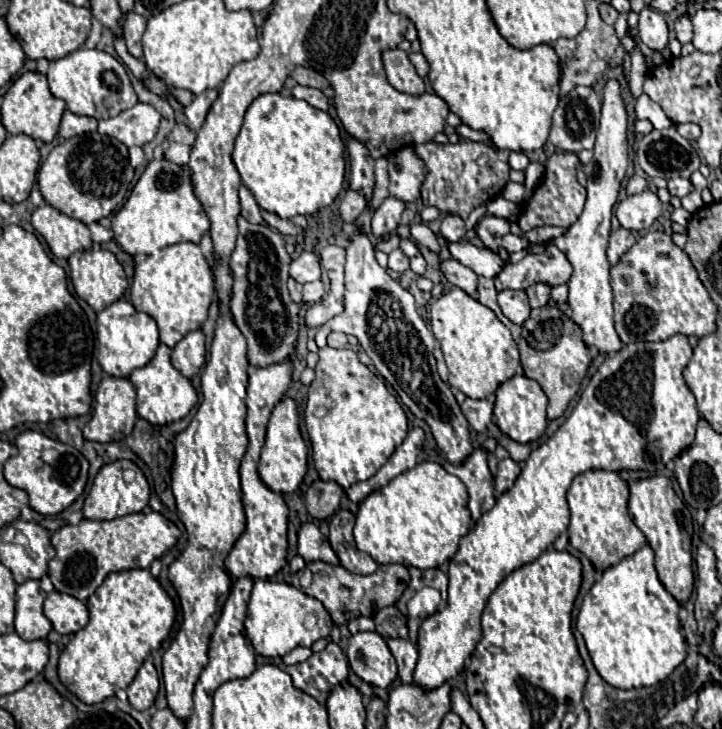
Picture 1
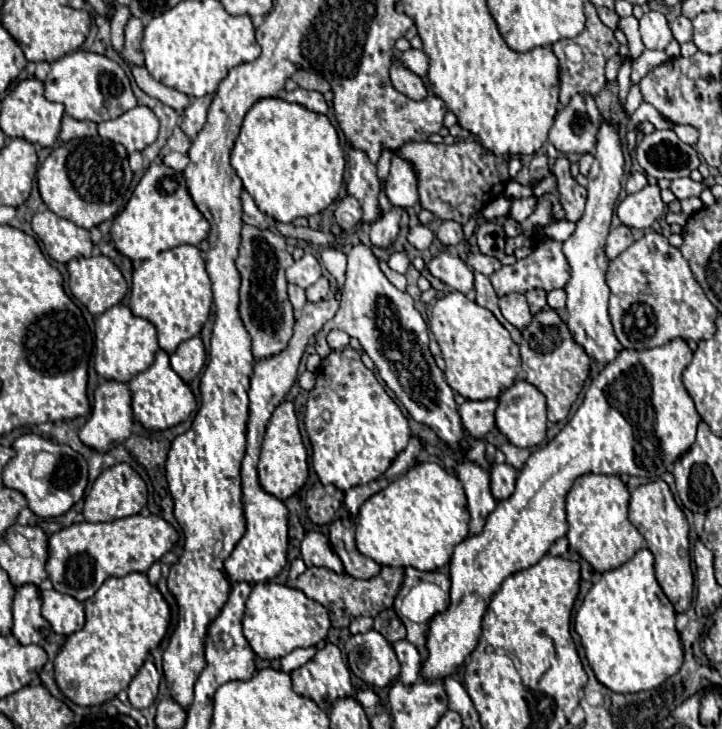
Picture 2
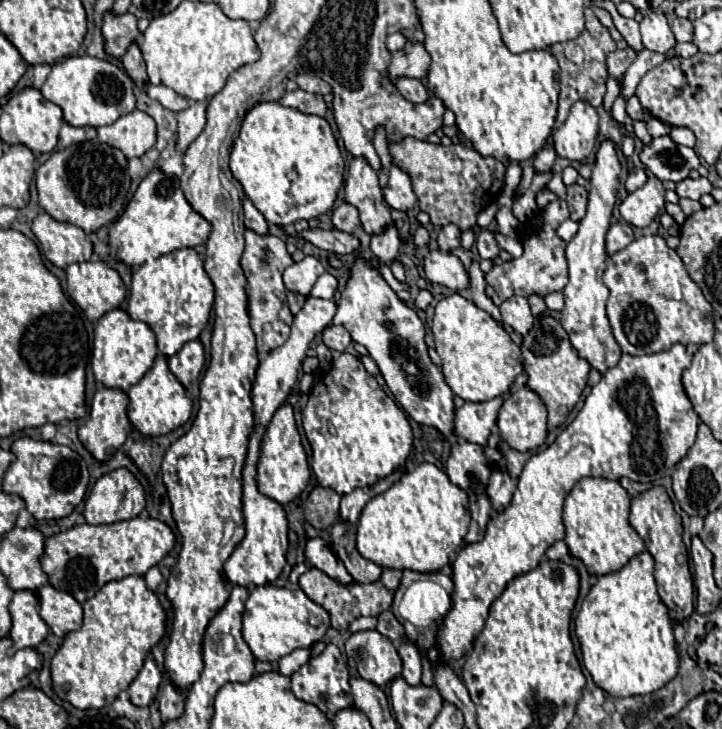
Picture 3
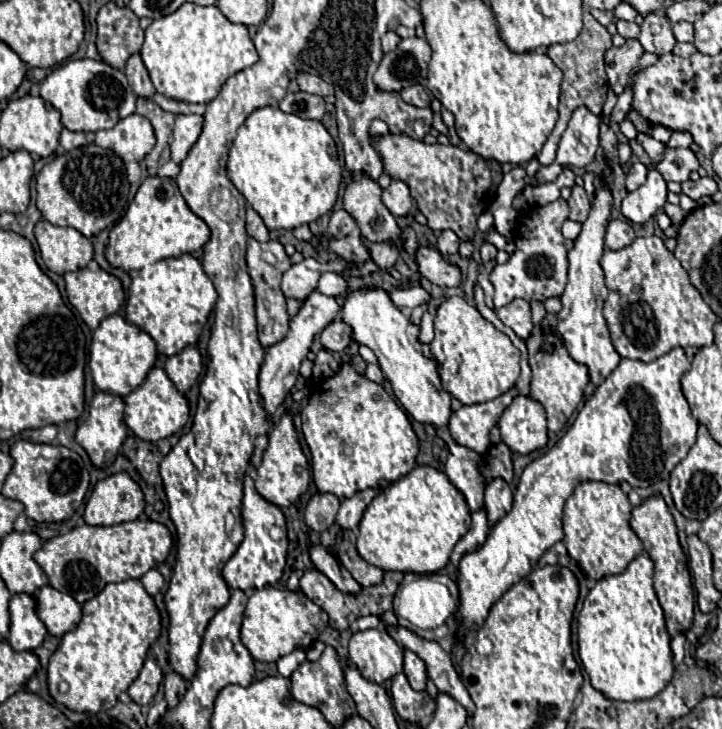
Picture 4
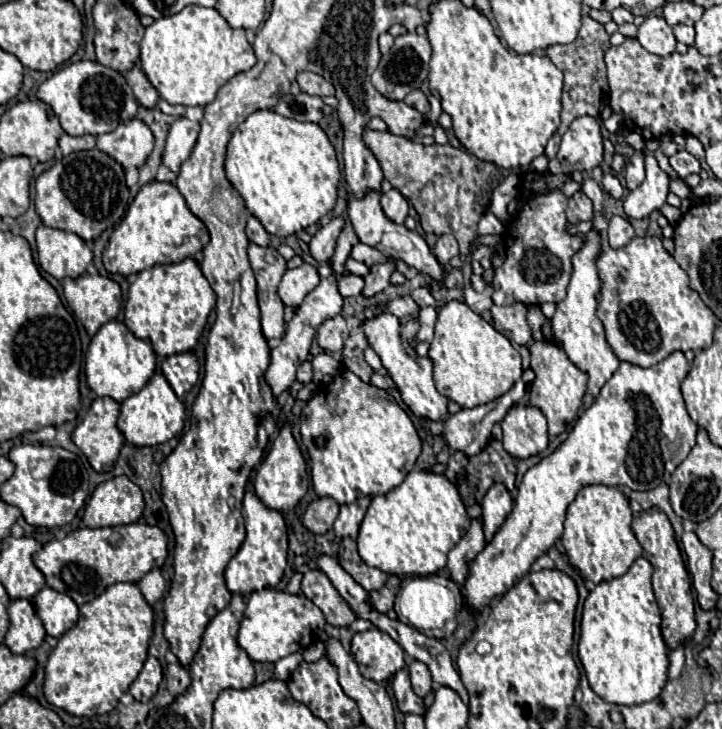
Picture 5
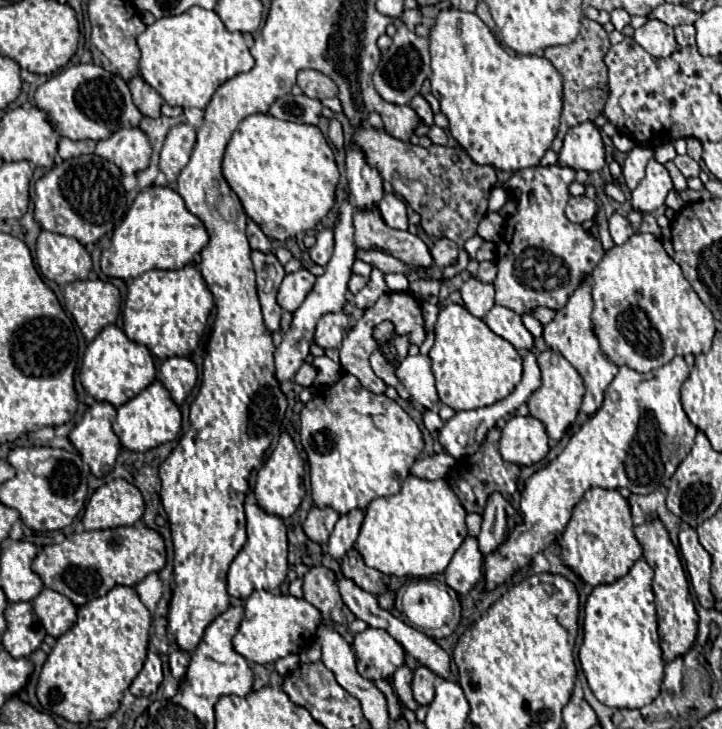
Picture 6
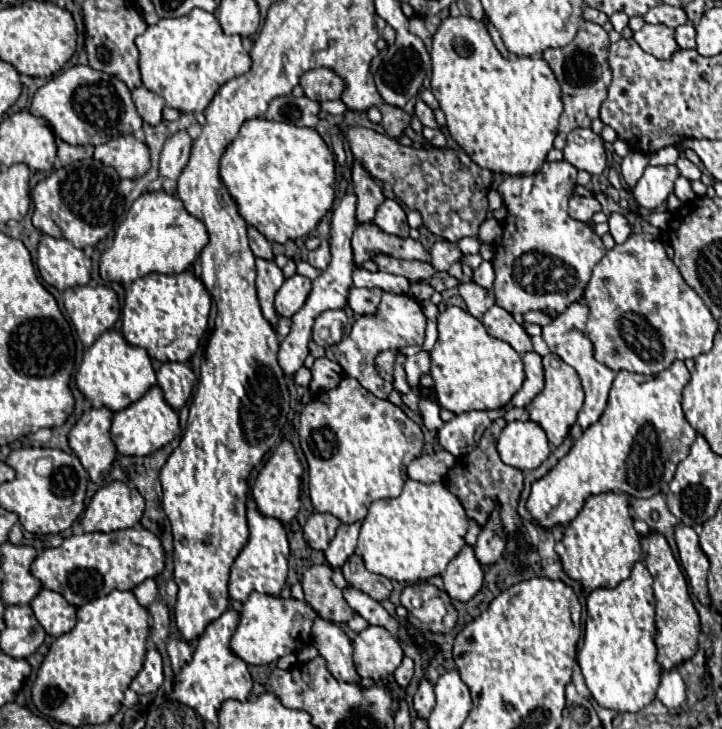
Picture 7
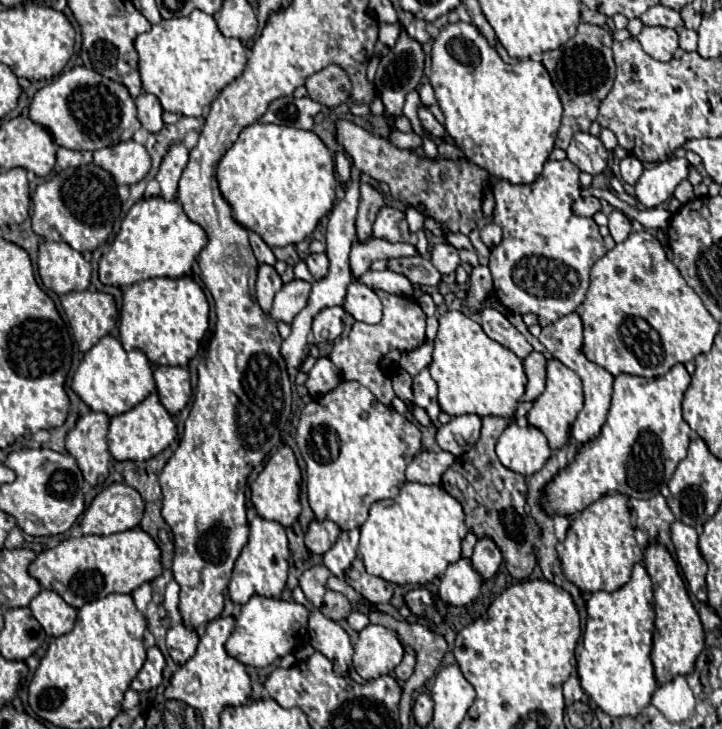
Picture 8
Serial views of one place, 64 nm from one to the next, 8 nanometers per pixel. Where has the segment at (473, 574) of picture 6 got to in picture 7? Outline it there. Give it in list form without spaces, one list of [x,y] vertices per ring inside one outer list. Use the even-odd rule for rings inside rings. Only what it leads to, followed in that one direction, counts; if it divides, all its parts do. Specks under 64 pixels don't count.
[[[464,546],[442,574],[442,582],[444,582],[442,590],[452,600],[468,602],[480,592],[482,580],[484,580],[484,572],[474,556],[474,548]]]

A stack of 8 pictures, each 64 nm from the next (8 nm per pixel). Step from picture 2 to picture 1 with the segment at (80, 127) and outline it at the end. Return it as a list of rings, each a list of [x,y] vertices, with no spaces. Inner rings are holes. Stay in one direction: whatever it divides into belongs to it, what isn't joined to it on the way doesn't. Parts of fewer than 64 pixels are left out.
[[[66,110],[64,116],[62,116],[58,134],[62,138],[72,138],[72,136],[88,134],[88,132],[94,132],[94,130],[96,130],[96,120],[92,120],[88,116],[76,116],[76,114],[72,114],[72,112]]]

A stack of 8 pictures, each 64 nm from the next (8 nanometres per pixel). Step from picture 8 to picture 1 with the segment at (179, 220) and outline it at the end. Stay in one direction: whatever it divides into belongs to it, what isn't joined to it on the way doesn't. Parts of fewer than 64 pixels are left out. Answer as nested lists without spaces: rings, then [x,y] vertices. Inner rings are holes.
[[[164,158],[152,160],[146,166],[128,202],[122,206],[120,212],[112,216],[114,240],[130,256],[138,256],[138,254],[150,256],[152,250],[160,250],[180,242],[198,244],[200,238],[208,232],[208,228],[210,228],[210,220],[194,196],[188,170]]]

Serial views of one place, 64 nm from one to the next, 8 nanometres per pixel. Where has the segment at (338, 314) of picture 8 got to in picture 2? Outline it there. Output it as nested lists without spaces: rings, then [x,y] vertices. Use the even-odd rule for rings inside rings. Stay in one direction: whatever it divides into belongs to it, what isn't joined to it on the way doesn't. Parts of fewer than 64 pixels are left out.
[[[330,330],[326,340],[328,340],[328,346],[332,350],[344,350],[348,346],[348,342],[350,342],[350,336],[346,332],[342,332],[342,330]]]

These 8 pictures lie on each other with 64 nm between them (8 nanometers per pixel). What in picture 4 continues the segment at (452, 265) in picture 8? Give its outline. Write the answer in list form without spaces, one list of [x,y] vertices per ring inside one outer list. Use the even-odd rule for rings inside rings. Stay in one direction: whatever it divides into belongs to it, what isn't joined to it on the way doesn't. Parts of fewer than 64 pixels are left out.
[[[442,232],[442,234],[438,236],[436,248],[438,248],[438,252],[440,252],[444,258],[448,258],[448,256],[452,256],[452,254],[458,252],[458,244],[460,244],[460,240],[458,240],[458,236],[456,236],[454,232]]]

